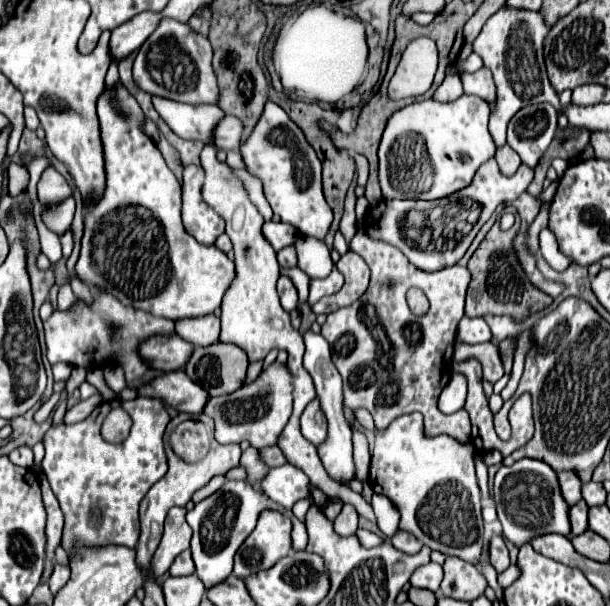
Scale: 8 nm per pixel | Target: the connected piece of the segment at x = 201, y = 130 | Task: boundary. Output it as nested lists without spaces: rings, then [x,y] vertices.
[[[152,98],[152,102],[158,114],[178,136],[186,140],[200,140],[202,144],[212,144],[212,132],[226,116],[218,106],[190,108],[188,104],[176,104],[164,98]]]

